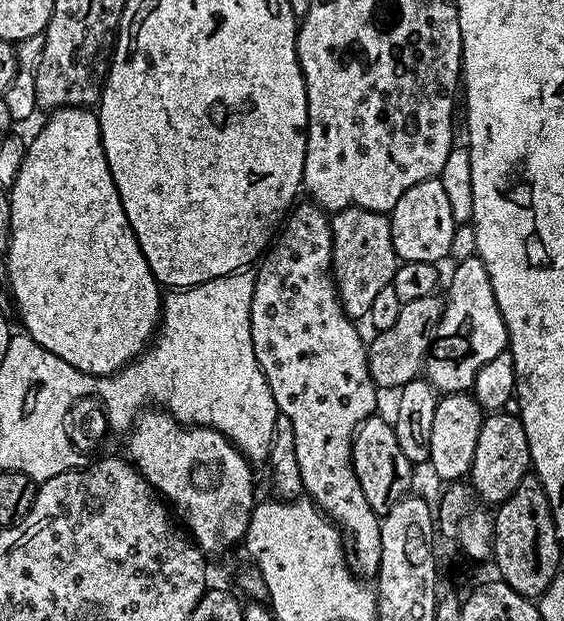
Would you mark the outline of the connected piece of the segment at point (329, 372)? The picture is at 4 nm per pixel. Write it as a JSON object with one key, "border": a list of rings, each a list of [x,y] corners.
{"border":[[[304,199],[304,202],[302,201],[295,206],[294,211],[289,212],[274,244],[263,254],[262,260],[259,262],[260,269],[255,270],[256,282],[254,283],[252,310],[250,311],[250,331],[253,337],[254,355],[257,356],[260,370],[264,372],[266,383],[274,395],[274,403],[278,413],[286,415],[290,419],[291,426],[294,427],[295,454],[298,459],[298,468],[301,471],[303,492],[307,494],[313,505],[318,506],[324,516],[330,517],[336,522],[344,538],[344,554],[352,572],[361,579],[372,579],[380,570],[380,560],[382,559],[381,518],[370,507],[370,503],[366,503],[366,495],[362,495],[362,483],[358,483],[358,475],[354,475],[352,441],[359,426],[377,412],[376,396],[378,396],[378,390],[376,384],[372,382],[372,376],[368,370],[368,351],[365,338],[360,338],[360,333],[356,330],[357,322],[345,313],[340,302],[340,292],[336,290],[336,282],[332,276],[332,222],[329,214],[311,200]]]}

